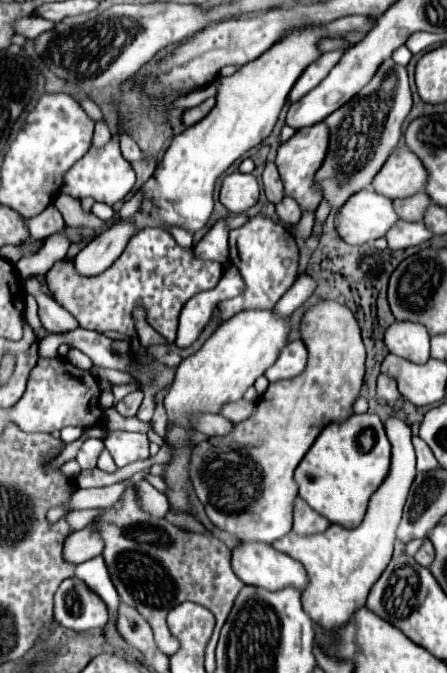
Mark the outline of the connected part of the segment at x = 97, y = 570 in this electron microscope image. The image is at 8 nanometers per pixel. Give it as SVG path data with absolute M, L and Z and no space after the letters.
M96 556L96 558L80 564L76 568L76 576L80 580L84 580L88 584L88 588L94 590L106 602L110 614L116 614L118 594L116 594L112 580L110 580L110 574L108 574L108 568L106 568L106 562L102 556Z

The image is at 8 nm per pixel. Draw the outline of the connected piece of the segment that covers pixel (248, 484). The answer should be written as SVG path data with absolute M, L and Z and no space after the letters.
M320 300L310 306L300 320L300 338L308 350L306 370L290 380L272 382L258 398L256 412L248 420L236 424L230 434L208 438L192 450L190 480L198 500L206 508L206 516L214 526L234 534L242 542L274 542L292 530L292 508L298 496L298 484L292 478L294 468L326 424L342 422L352 416L352 404L362 388L366 352L360 326L346 306L332 300Z

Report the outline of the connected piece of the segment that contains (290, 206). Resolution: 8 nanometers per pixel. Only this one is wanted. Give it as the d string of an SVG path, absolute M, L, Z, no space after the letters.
M286 196L280 204L276 204L276 212L278 212L280 220L288 222L288 224L296 224L300 220L300 216L302 216L302 210L300 210L298 202L294 198L290 198L290 196Z

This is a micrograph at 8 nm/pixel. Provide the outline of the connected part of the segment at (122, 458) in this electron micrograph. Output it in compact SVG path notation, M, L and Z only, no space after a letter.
M108 432L104 445L118 468L136 460L146 460L150 456L148 438L140 432Z

